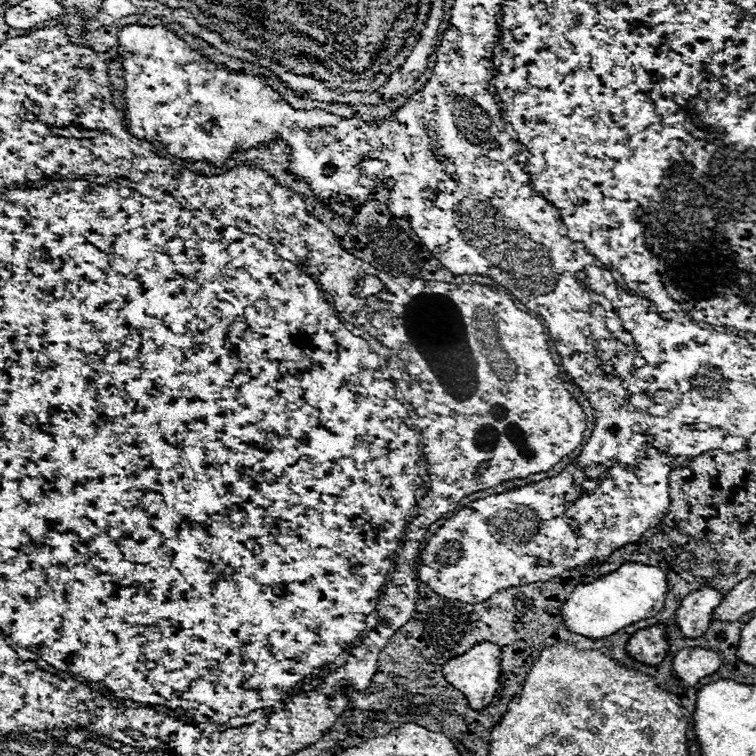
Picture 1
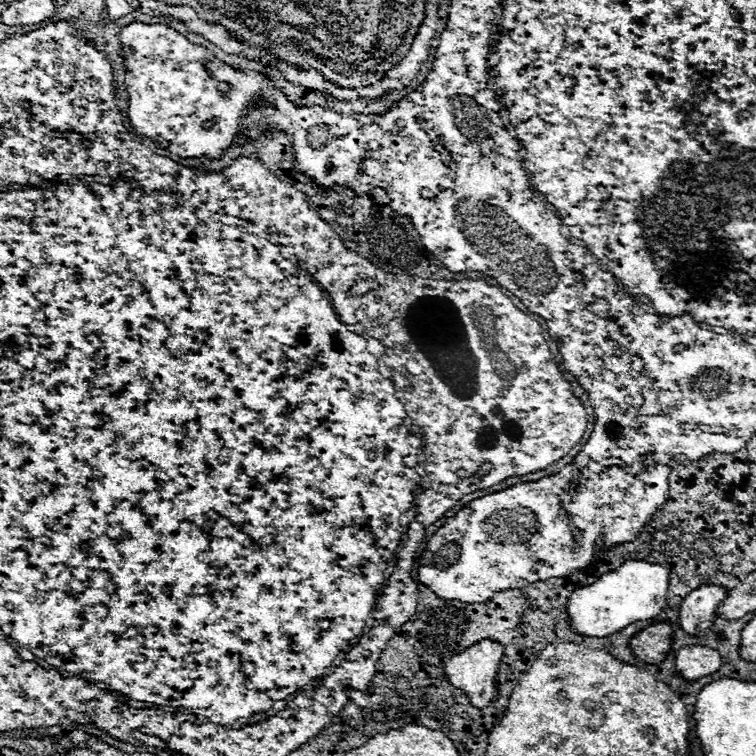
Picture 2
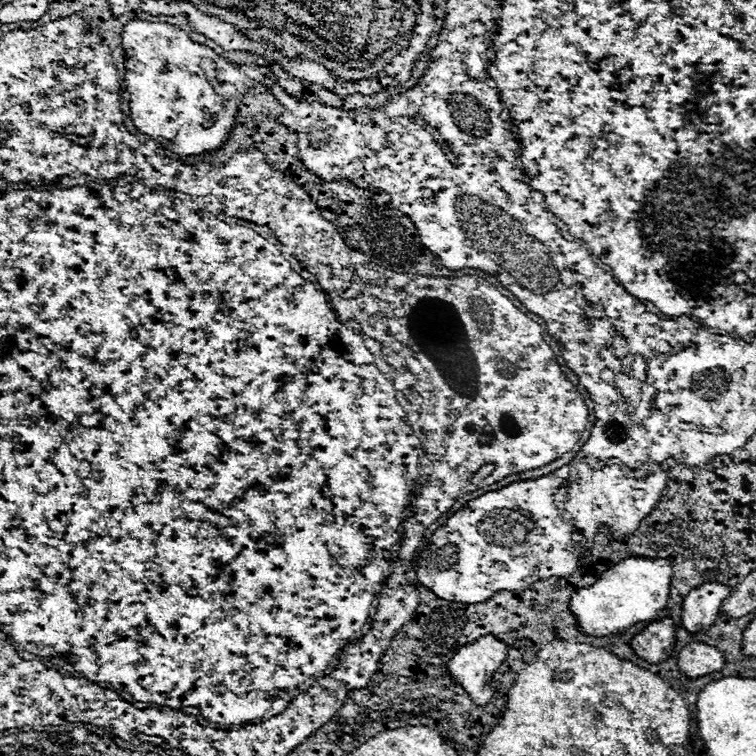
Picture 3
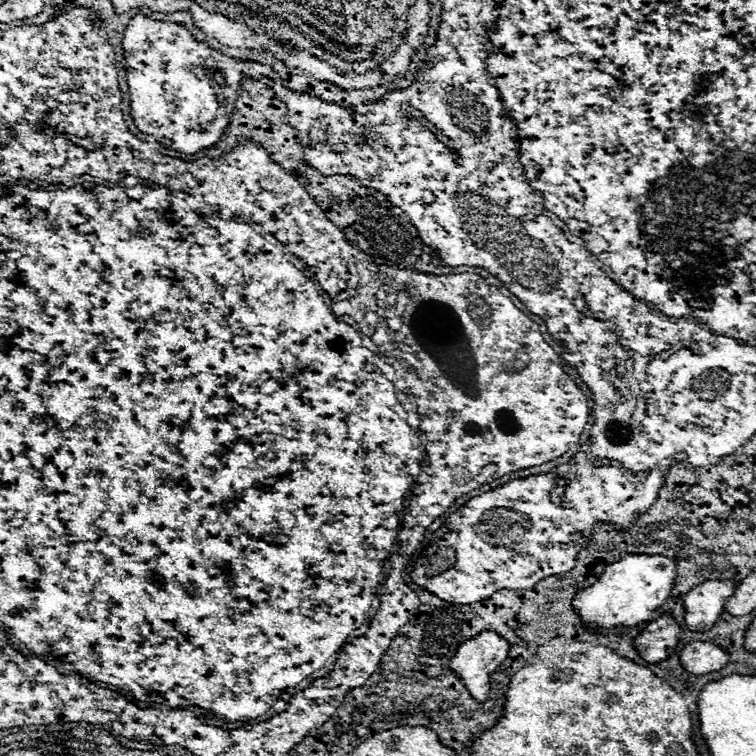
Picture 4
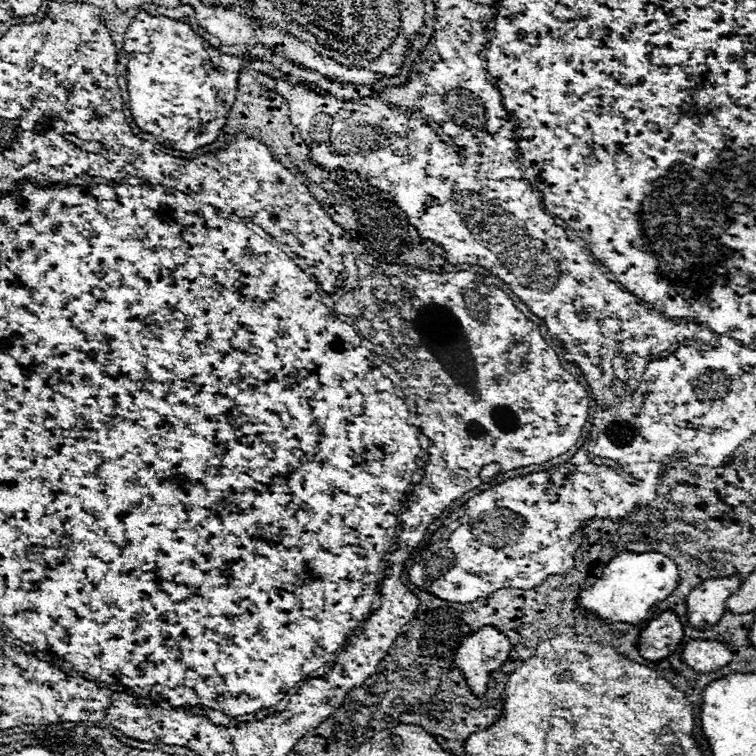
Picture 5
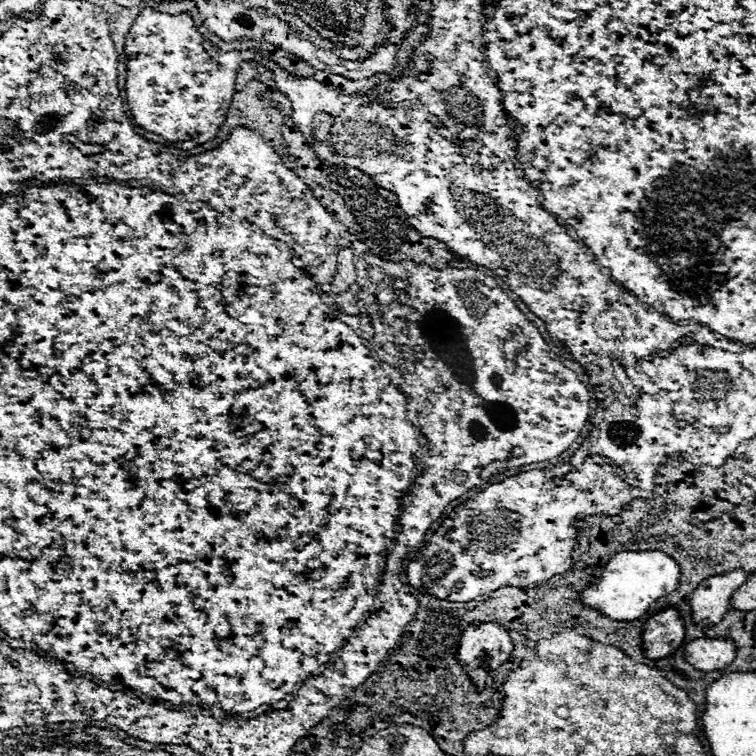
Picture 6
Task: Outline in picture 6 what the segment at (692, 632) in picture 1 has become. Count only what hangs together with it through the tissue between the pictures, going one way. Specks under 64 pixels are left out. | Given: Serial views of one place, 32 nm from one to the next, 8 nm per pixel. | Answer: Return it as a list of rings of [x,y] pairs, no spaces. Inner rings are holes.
[[[742,568],[706,578],[690,598],[692,620],[704,628],[718,624],[730,610],[730,598],[748,580]]]

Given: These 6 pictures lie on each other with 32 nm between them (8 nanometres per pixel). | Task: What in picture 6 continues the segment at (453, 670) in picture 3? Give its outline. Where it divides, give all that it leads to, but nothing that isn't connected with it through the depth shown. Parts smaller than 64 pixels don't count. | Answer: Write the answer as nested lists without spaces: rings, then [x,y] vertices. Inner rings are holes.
[[[484,622],[484,624],[470,624],[460,640],[458,660],[468,668],[470,678],[482,688],[486,680],[484,668],[478,668],[478,658],[488,656],[490,668],[498,668],[504,664],[514,650],[512,638],[508,630],[498,622]]]

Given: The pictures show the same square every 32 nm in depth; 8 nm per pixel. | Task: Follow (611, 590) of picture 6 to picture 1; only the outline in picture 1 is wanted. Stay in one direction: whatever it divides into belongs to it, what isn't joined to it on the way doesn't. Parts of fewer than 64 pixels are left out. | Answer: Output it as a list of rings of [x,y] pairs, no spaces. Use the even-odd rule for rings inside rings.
[[[626,562],[618,570],[608,572],[594,580],[590,586],[578,584],[570,598],[566,600],[562,614],[566,620],[566,628],[570,632],[582,634],[586,638],[606,638],[616,634],[618,630],[656,616],[664,608],[666,590],[668,590],[668,574],[658,566],[648,566],[640,562]]]

